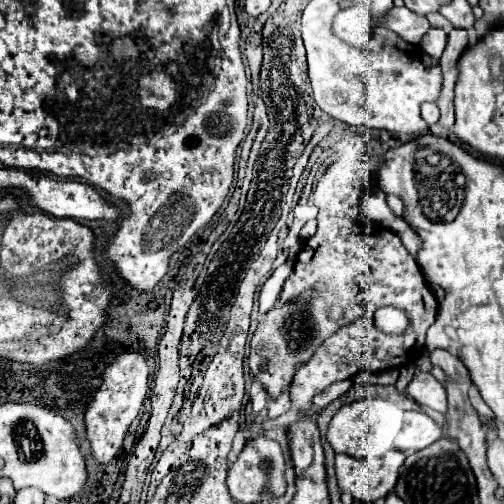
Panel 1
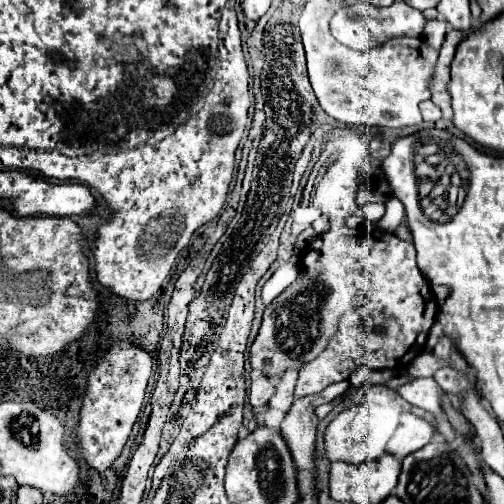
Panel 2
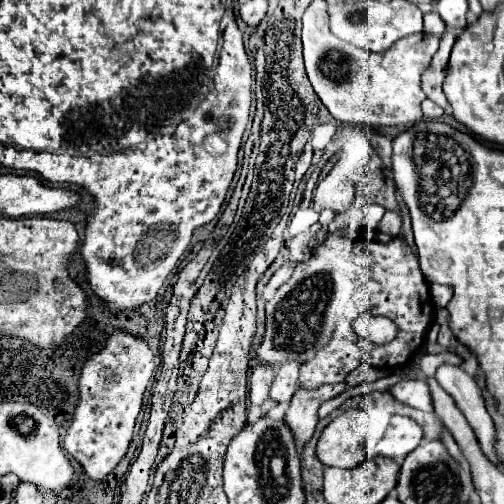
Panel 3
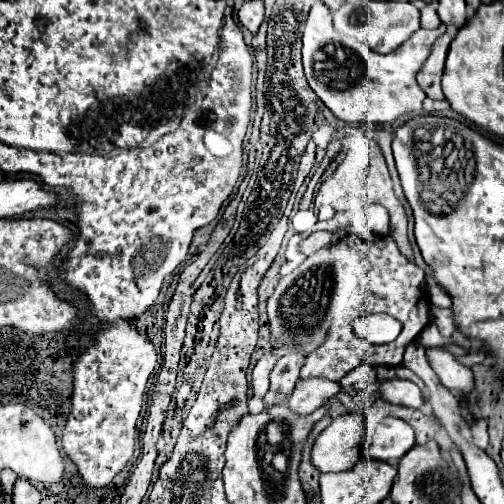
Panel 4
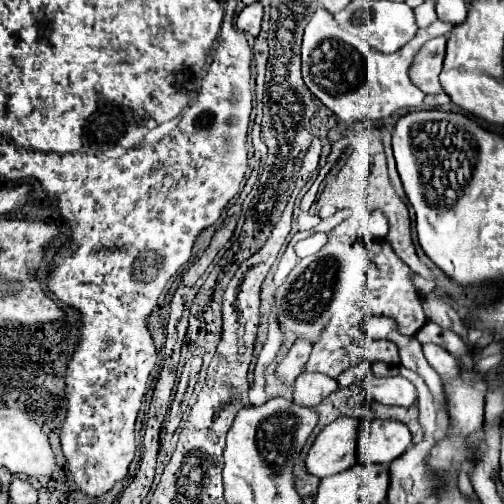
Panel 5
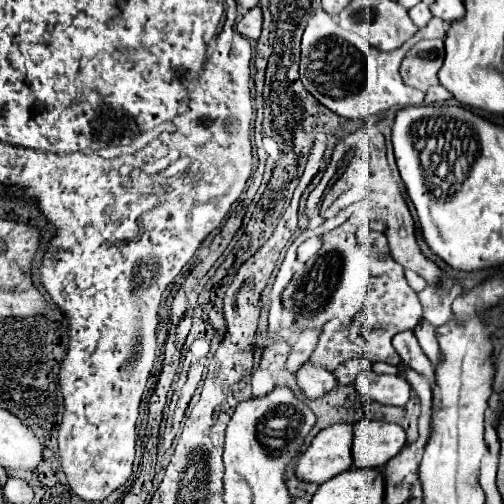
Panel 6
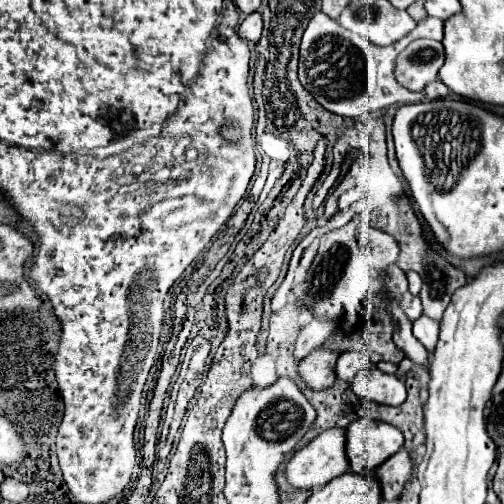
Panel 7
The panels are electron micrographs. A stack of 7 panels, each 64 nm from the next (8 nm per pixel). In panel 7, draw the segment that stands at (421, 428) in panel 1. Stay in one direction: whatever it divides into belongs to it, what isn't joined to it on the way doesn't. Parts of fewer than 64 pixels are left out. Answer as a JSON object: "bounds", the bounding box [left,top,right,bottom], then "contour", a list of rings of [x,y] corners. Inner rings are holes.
{"bounds":[346,418,404,472],"contour":[[[360,418],[346,428],[346,454],[354,472],[374,470],[404,444],[402,432],[386,422]]]}

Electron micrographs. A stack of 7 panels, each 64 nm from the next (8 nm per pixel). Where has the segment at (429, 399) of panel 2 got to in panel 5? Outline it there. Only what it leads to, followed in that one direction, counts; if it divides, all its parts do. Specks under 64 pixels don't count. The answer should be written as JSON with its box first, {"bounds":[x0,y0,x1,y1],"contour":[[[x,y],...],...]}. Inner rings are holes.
{"bounds":[364,376,418,406],"contour":[[[366,376],[364,390],[374,400],[382,404],[392,404],[392,406],[414,406],[418,400],[418,392],[414,384],[402,376],[394,376],[394,378]]]}

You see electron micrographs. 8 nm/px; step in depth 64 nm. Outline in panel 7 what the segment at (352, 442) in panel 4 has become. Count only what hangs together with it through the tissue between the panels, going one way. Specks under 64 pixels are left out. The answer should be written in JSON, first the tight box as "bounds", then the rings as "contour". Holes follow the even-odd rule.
{"bounds":[286,428,348,490],"contour":[[[344,428],[320,432],[286,464],[288,482],[302,490],[316,490],[346,470],[348,458],[344,456]]]}

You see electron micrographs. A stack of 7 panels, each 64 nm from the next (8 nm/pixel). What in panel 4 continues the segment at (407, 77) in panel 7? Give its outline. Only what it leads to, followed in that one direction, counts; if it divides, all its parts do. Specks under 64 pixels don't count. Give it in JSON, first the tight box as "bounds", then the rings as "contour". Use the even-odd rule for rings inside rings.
{"bounds":[416,32,452,100],"contour":[[[446,32],[442,34],[434,48],[432,48],[432,54],[430,58],[426,60],[424,68],[418,72],[416,80],[420,84],[420,88],[426,92],[428,98],[432,100],[444,100],[444,94],[442,94],[442,88],[440,88],[440,80],[442,80],[442,74],[444,74],[444,62],[446,62],[446,54],[448,54],[448,48],[450,48],[450,42],[452,42],[452,32]]]}

